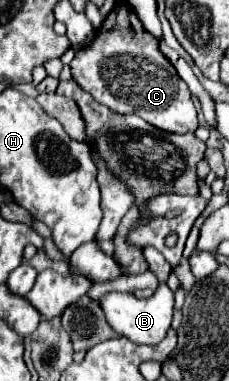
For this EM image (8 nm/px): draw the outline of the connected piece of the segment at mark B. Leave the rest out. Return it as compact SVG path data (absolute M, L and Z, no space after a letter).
M151 246L144 248L143 254L149 263L149 269L160 281L155 294L151 298L141 300L141 298L135 298L129 292L109 292L109 294L101 296L97 302L99 302L101 310L105 312L107 324L119 336L123 336L123 338L127 338L135 344L159 344L165 338L167 328L171 326L171 316L173 316L173 292L167 286L167 279L172 272L172 268L163 255Z

